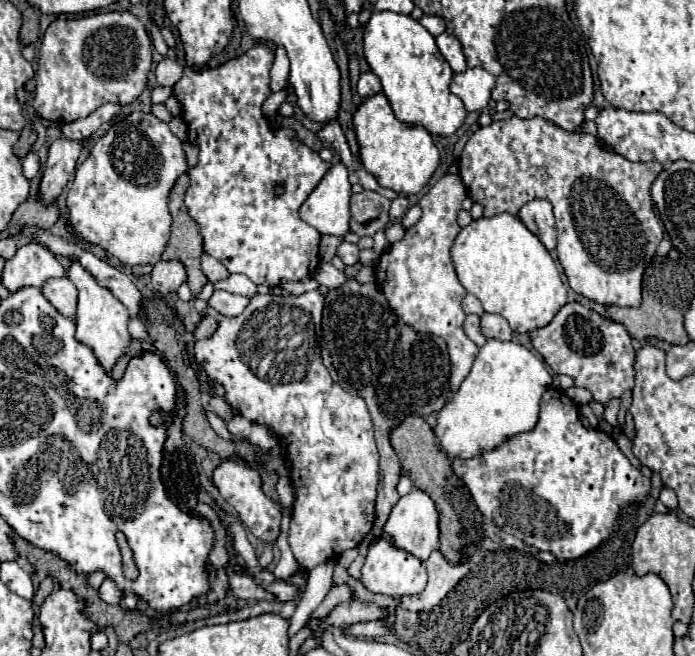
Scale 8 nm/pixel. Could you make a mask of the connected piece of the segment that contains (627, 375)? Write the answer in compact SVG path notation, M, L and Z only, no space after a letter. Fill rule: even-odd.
M577 301L561 307L561 311L547 327L531 331L531 341L555 373L569 375L575 387L589 389L593 401L601 403L603 407L607 407L611 399L621 397L623 391L633 389L635 349L627 329L621 323L601 317Z

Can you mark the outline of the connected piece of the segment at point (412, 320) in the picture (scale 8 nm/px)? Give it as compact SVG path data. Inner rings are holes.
M445 175L439 179L419 201L423 211L421 219L407 229L403 241L393 243L389 251L381 255L375 267L375 273L379 271L377 285L397 315L415 331L435 333L447 343L451 357L451 391L461 385L479 353L479 347L463 333L465 313L461 309L461 299L467 291L459 283L451 263L451 243L461 231L457 225L457 213L461 211L461 201L465 197L467 193L459 175Z

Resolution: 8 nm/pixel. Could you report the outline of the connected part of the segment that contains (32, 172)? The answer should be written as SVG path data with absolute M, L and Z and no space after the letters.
M31 151L31 153L25 157L25 161L23 161L23 175L25 175L27 179L33 179L37 173L39 173L39 159L37 159L37 155Z

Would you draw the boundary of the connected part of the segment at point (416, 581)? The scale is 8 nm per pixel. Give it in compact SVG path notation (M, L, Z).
M381 535L367 551L365 565L361 567L361 583L367 587L367 591L377 593L377 595L387 595L387 597L417 595L427 585L425 563L415 559L411 553L393 547L389 537Z

